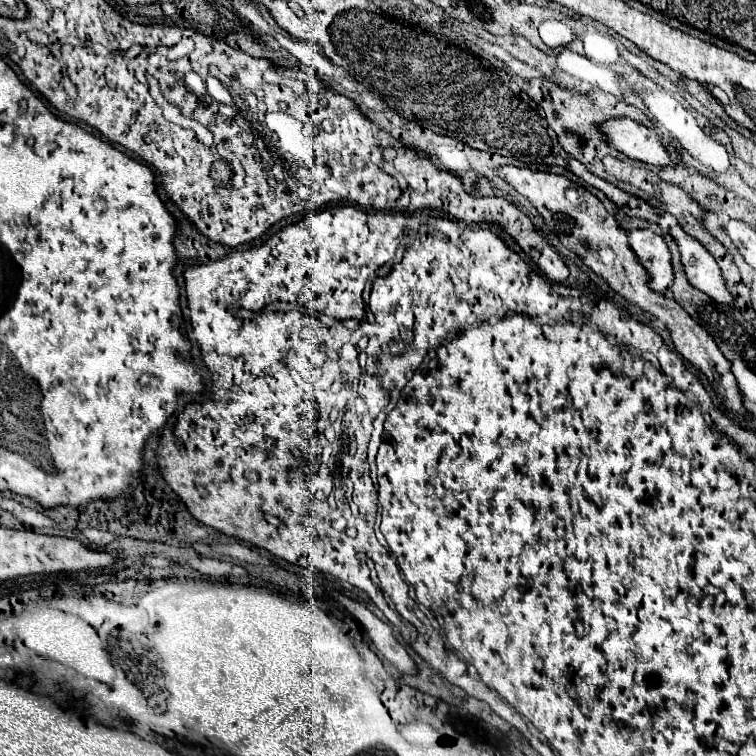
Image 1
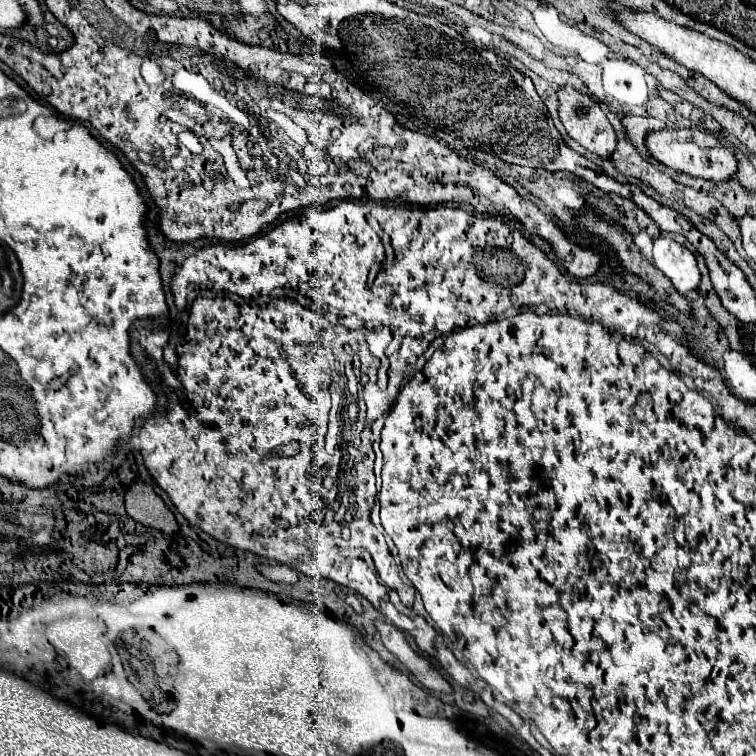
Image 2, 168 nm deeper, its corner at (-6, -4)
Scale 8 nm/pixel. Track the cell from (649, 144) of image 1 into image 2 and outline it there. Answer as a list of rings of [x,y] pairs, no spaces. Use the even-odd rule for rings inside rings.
[[[662,129],[662,131],[654,131],[652,135],[648,135],[646,139],[650,153],[664,163],[666,167],[672,167],[674,171],[680,173],[688,173],[692,177],[700,177],[700,179],[710,179],[710,181],[730,181],[736,171],[738,171],[738,159],[736,155],[726,149],[712,133],[706,133],[704,129]]]

